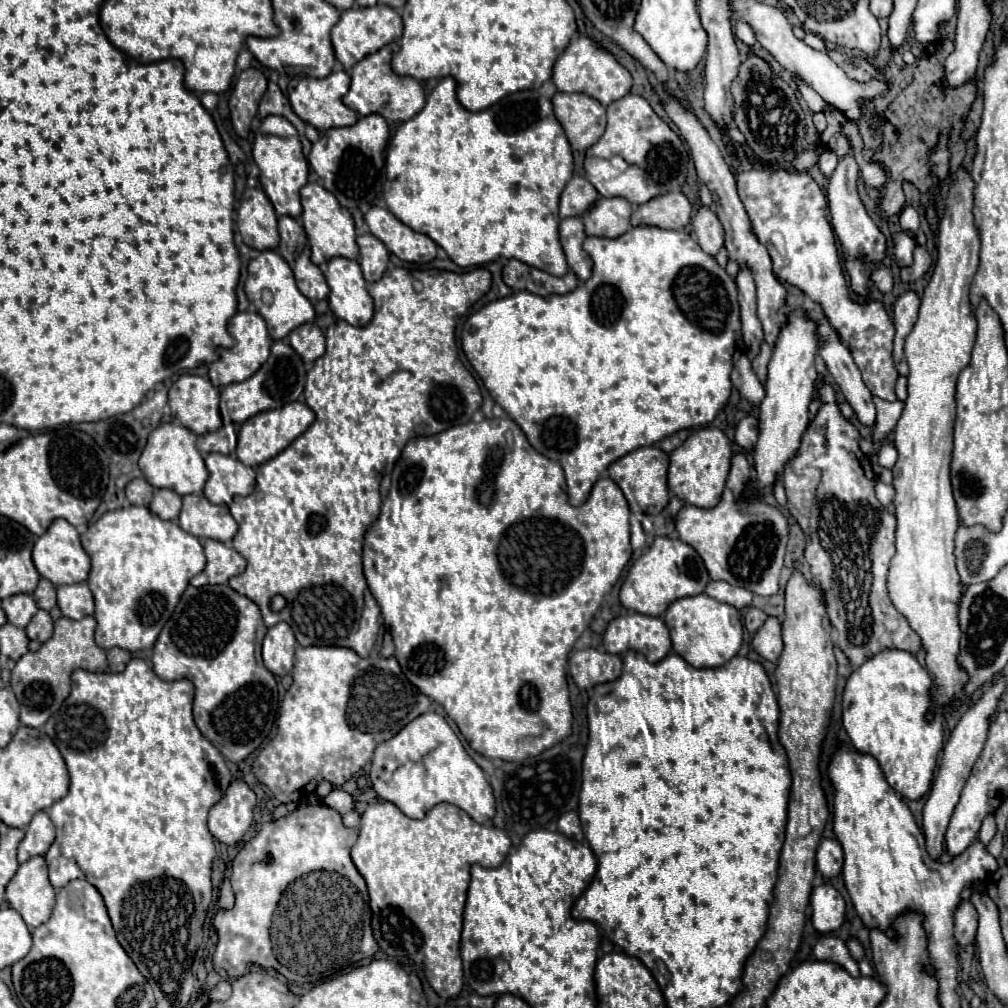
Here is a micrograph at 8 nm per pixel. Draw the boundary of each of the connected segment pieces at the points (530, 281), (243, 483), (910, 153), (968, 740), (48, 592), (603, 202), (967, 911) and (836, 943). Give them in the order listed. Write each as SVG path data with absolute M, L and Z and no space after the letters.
M510 259L502 273L504 273L504 283L512 291L530 291L530 293L536 293L542 297L554 294L563 295L568 291L573 291L578 285L578 279L572 271L558 279L558 277L554 277L546 271L534 269L518 259Z
M210 453L206 457L210 477L204 487L204 495L210 503L230 505L236 495L250 495L256 485L256 471L242 465L238 459L222 453Z
M948 39L926 45L926 49L924 49L924 53L916 65L912 85L908 85L888 105L888 109L884 113L886 125L882 127L882 151L878 155L874 155L874 161L884 163L886 171L890 173L890 179L886 181L886 187L884 187L884 199L878 205L878 209L882 211L884 217L902 211L902 207L904 207L902 185L904 183L912 183L920 191L930 191L930 187L934 189L938 185L938 181L934 177L930 177L928 155L932 153L940 133L946 133L946 131L954 133L950 171L956 171L960 167L964 155L966 155L966 145L958 137L958 133L962 127L962 117L966 115L968 107L974 101L974 83L966 83L958 91L950 91L948 95L944 91L938 91L938 87L936 87L944 75L944 67L942 67L944 59L952 53L952 49L954 49L954 45Z
M998 675L994 679L994 683L990 685L990 689L984 691L982 697L964 713L964 717L958 721L958 725L950 733L950 739L948 739L948 743L944 747L942 763L938 767L938 775L934 779L930 797L926 801L926 805L924 805L924 821L922 821L924 837L926 837L926 847L928 847L928 853L930 853L932 859L936 859L942 853L942 849L944 849L944 833L948 829L948 821L952 817L952 811L954 811L956 803L958 803L960 791L962 791L966 779L970 777L972 765L976 763L976 759L978 759L978 755L980 755L980 751L982 751L982 747L986 743L990 717L996 713L1004 689L1006 689L1006 677Z
M40 579L40 585L32 597L38 603L38 607L44 611L50 611L52 607L56 607L56 587L48 579Z
M602 199L594 203L590 211L582 215L586 235L596 237L618 237L630 229L632 207L626 199Z
M962 901L956 909L956 919L954 919L954 937L958 945L972 943L976 929L978 929L978 913L970 901Z
M820 937L818 943L814 945L814 955L820 961L832 961L832 963L842 965L854 977L860 975L858 963L850 957L846 943L842 939L838 939L838 937Z

